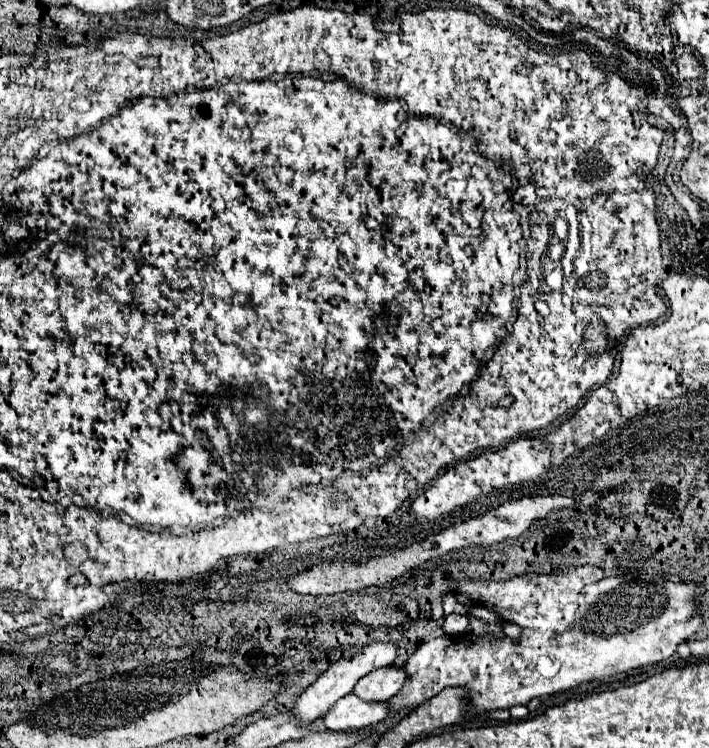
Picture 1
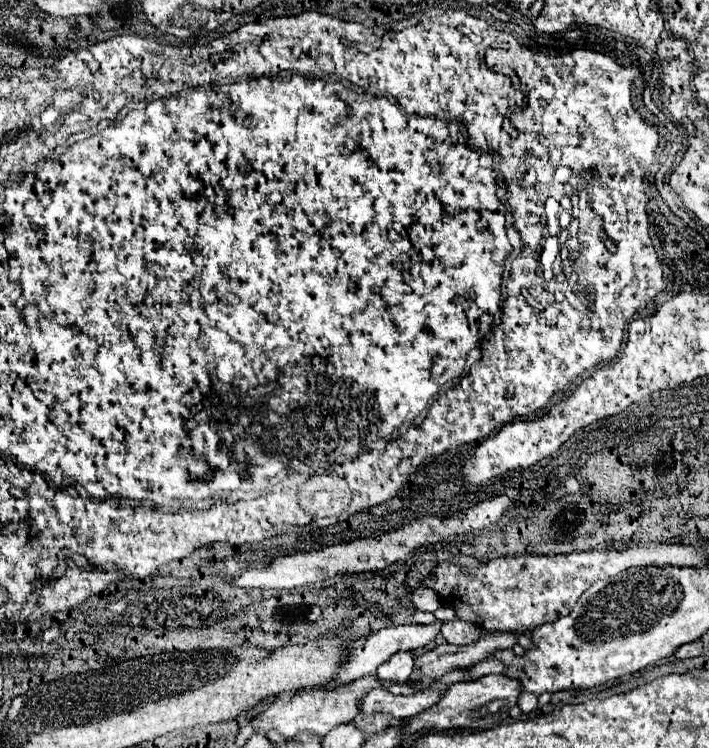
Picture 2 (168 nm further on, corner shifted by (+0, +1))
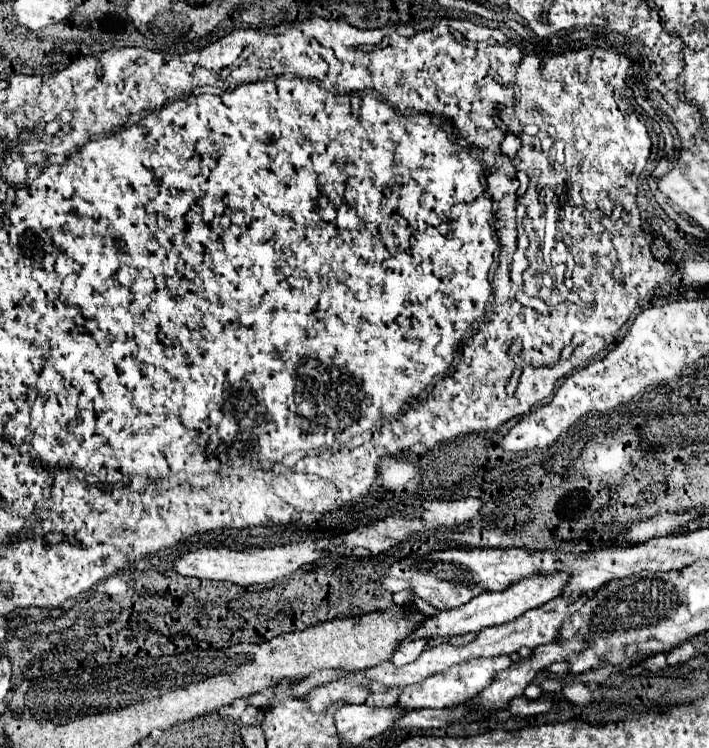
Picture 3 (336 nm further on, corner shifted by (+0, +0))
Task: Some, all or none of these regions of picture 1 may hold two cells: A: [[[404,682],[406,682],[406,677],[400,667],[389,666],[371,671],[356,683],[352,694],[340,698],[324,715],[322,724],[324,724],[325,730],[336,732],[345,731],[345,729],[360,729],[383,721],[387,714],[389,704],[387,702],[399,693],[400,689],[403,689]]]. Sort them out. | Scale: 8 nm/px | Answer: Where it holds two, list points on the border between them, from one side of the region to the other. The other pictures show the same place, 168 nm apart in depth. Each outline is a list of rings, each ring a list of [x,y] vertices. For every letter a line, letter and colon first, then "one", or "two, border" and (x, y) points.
A: two, border (352, 694), (368, 703), (386, 703)

